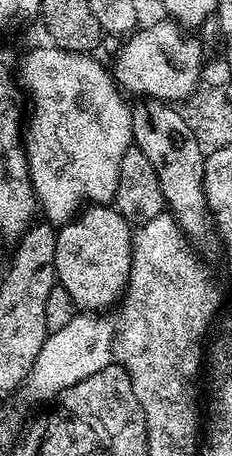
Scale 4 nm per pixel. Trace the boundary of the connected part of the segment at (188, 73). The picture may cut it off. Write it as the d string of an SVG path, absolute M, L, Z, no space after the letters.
M163 20L153 26L137 29L127 39L114 65L116 85L125 95L143 100L156 98L159 102L181 104L193 97L200 86L200 46L192 38L187 38L185 27L178 22Z

